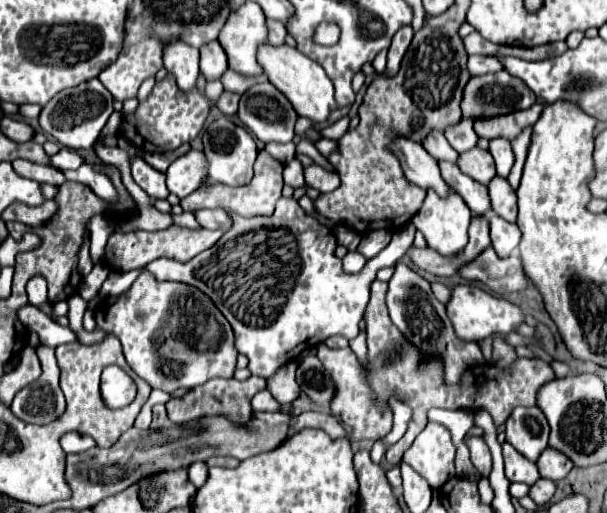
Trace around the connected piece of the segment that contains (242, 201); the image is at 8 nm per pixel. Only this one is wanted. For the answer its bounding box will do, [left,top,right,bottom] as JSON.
[181,149,283,217]

